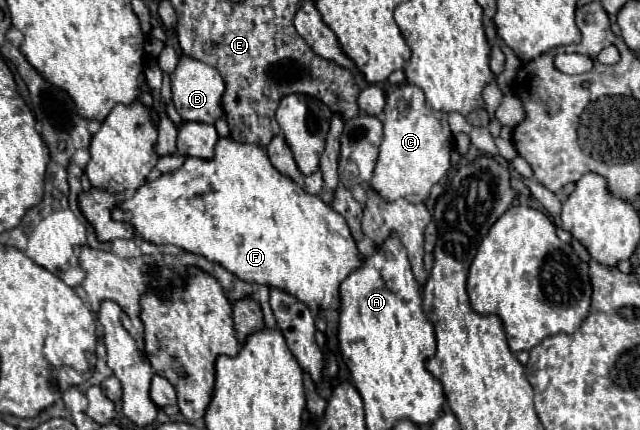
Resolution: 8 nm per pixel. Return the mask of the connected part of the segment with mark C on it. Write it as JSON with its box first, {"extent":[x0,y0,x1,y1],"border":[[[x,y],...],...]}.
{"extent":[371,84,451,202],"border":[[[413,84],[397,86],[387,96],[385,122],[383,122],[383,142],[379,146],[377,166],[371,178],[371,188],[375,188],[383,200],[405,198],[409,202],[425,202],[429,190],[447,174],[451,156],[451,130],[447,122],[447,112],[437,112],[427,108],[421,88]]]}

